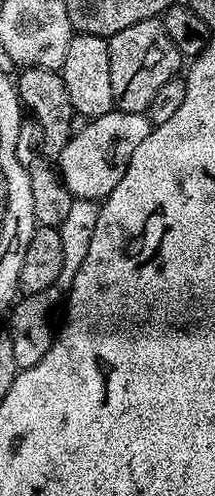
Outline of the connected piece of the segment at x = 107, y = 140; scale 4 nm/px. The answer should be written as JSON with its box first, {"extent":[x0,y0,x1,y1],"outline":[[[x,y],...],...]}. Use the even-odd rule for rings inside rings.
{"extent":[59,108,154,199],"outline":[[[116,108],[103,116],[89,119],[87,128],[69,139],[67,148],[63,148],[59,159],[59,173],[74,199],[105,199],[113,191],[115,184],[123,180],[123,172],[127,172],[127,164],[131,164],[135,148],[139,148],[139,144],[147,140],[153,128],[154,123],[145,114],[132,114]]]}

